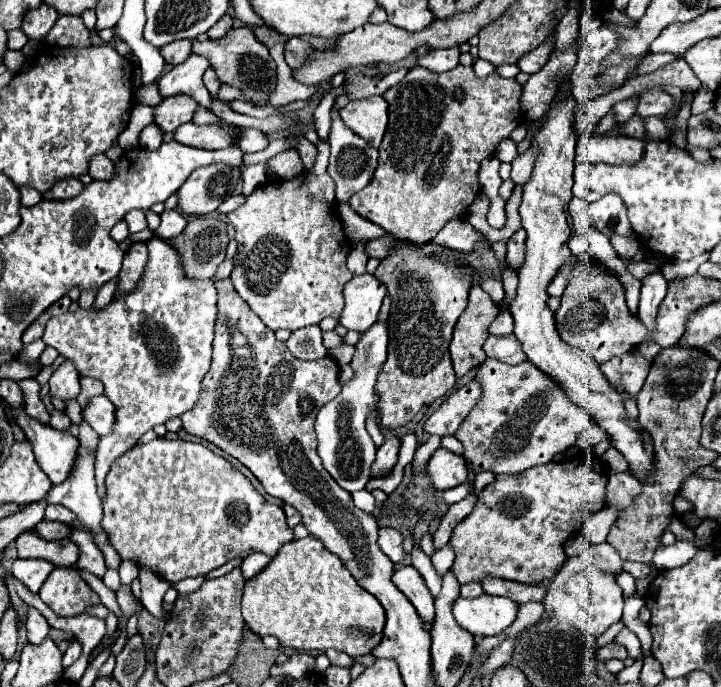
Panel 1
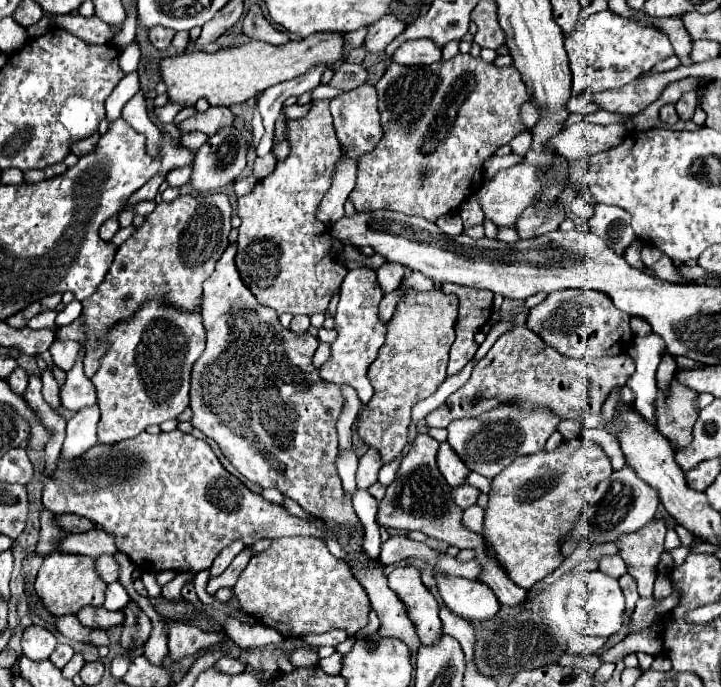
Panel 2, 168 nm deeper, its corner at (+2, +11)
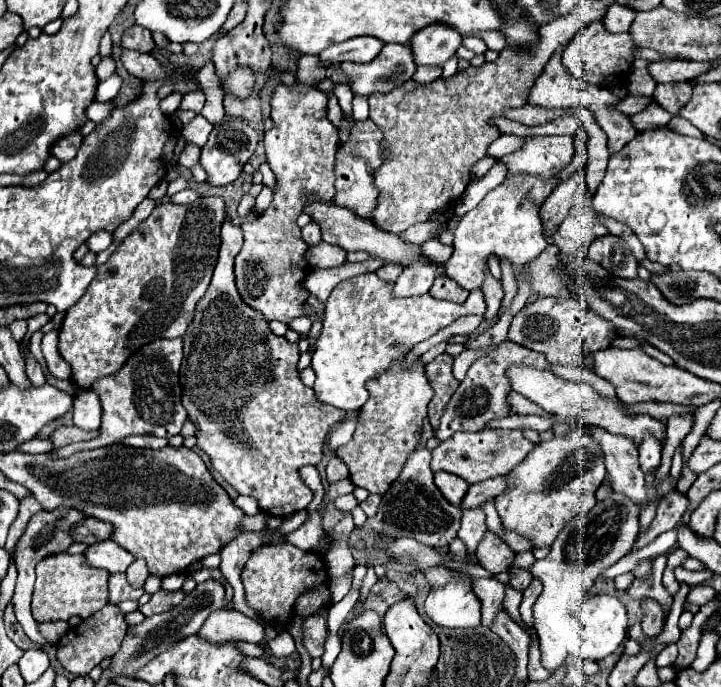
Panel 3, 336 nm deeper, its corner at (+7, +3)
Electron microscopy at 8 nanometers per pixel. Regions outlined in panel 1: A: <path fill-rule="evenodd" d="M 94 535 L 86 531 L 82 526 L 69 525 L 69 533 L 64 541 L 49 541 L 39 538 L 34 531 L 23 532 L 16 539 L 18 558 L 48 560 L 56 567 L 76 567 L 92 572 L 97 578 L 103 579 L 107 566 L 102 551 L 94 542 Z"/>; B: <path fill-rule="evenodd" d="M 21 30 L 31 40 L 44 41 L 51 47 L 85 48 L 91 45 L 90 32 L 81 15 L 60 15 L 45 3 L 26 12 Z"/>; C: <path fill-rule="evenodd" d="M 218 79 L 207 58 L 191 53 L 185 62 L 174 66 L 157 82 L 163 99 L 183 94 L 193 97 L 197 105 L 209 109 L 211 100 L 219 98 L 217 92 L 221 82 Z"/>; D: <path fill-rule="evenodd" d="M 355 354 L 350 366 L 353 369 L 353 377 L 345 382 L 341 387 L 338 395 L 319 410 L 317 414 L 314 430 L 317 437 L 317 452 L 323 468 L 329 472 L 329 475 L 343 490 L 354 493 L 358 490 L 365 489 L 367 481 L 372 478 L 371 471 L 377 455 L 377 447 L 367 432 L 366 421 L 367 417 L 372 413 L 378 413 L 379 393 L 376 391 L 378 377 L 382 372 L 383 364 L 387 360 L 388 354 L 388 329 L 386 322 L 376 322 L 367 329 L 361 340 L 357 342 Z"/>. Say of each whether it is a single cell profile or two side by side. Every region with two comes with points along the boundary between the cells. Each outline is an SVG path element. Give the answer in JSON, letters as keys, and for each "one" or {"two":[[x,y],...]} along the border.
{"A":{"two":[[66,539],[69,538],[77,547],[78,553],[75,565]]},"B":{"two":[[59,14],[51,27],[44,40]]},"C":{"two":[[209,65],[202,75],[202,81],[212,98]]},"D":"one"}

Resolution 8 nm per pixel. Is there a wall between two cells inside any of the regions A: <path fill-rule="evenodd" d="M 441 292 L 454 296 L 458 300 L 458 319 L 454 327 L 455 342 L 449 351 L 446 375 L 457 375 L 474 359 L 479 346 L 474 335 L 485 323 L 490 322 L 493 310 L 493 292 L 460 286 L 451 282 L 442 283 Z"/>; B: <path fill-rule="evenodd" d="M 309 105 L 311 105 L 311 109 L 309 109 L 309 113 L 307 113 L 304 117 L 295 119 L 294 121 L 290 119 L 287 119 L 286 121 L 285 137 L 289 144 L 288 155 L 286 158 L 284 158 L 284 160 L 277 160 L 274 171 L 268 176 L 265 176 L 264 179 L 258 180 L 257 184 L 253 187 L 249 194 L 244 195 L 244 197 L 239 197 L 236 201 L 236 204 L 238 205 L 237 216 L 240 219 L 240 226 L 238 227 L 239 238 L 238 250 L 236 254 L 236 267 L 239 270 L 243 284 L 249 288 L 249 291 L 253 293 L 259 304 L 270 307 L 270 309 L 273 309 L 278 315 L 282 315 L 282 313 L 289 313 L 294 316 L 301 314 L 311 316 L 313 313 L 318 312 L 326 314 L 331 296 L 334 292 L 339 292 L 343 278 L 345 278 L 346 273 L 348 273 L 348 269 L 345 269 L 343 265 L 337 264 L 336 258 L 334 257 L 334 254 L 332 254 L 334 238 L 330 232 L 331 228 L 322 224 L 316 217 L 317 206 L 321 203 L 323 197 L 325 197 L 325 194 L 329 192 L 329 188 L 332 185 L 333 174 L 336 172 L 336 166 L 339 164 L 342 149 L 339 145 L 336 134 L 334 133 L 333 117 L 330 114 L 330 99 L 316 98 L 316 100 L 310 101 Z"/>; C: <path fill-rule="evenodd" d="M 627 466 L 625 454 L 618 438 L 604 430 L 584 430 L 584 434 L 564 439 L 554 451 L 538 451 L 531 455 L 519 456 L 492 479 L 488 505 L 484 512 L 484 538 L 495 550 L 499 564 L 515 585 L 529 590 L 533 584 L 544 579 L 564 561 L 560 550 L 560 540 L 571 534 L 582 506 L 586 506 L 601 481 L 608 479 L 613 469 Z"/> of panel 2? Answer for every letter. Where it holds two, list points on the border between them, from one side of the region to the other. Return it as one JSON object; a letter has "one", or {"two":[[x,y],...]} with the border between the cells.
{"A":"one","B":"one","C":{"two":[[583,435],[592,438],[601,446],[608,456],[612,469]]}}

